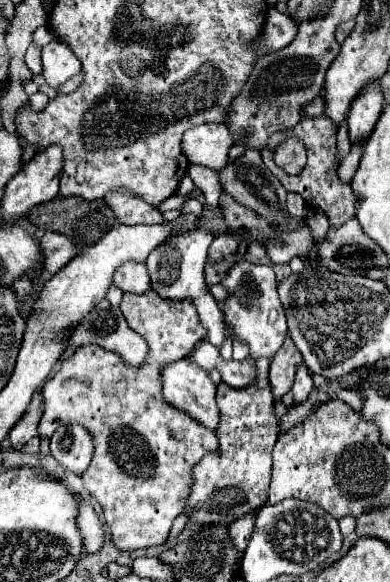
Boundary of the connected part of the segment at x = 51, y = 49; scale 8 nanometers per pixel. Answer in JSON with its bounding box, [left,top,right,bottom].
[41,39,81,89]

